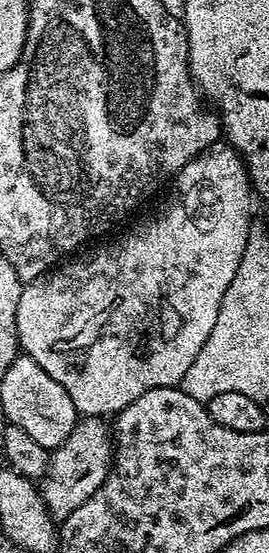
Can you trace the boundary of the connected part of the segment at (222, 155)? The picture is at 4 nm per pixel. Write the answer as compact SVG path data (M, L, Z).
M226 142L211 144L205 150L201 150L201 154L193 157L173 177L170 188L167 205L164 206L163 212L157 213L152 220L143 220L140 224L133 225L128 232L121 233L116 240L101 245L96 250L95 257L76 255L62 266L48 270L36 280L28 280L23 285L23 293L17 302L19 347L26 355L33 358L33 362L37 362L37 366L41 366L41 370L45 370L45 374L49 374L49 378L53 378L53 382L57 382L67 391L69 398L73 398L76 413L83 416L111 418L149 390L179 386L182 378L185 377L185 372L200 353L205 340L209 338L209 334L213 333L214 322L217 320L226 287L233 281L233 276L241 265L241 256L245 251L245 242L253 219L253 213L251 213L253 189L251 178L247 175L247 166L243 162L243 157L239 155L239 151Z

